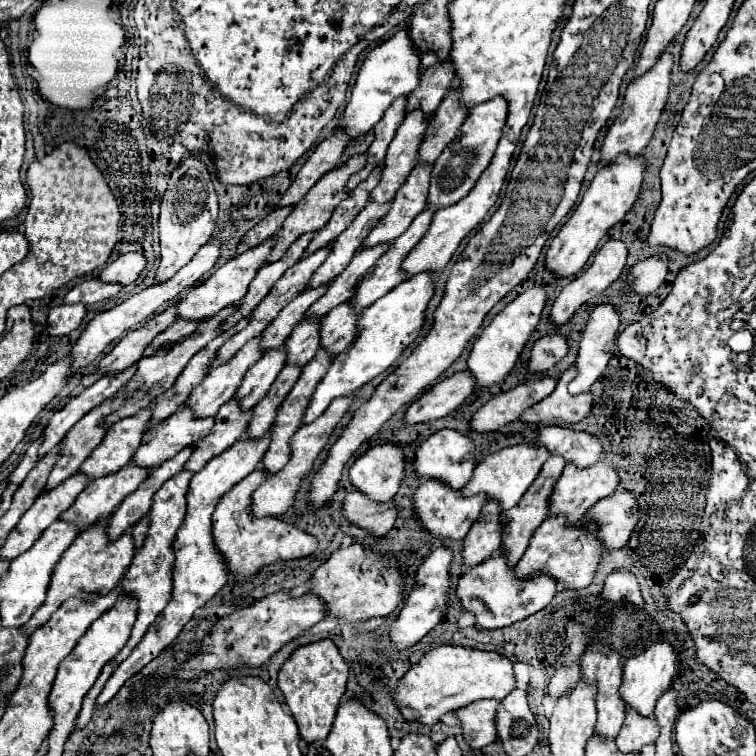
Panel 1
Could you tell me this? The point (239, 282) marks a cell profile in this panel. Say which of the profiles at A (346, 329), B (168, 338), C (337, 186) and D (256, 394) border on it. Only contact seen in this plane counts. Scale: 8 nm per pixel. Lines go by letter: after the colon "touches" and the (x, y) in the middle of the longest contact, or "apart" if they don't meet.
A: apart
B: touches (191, 319)
C: touches (273, 247)
D: apart

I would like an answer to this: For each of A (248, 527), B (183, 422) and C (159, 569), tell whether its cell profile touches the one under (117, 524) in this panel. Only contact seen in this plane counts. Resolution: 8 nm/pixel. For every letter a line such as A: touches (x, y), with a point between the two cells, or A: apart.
A: apart
B: touches (172, 457)
C: touches (161, 486)

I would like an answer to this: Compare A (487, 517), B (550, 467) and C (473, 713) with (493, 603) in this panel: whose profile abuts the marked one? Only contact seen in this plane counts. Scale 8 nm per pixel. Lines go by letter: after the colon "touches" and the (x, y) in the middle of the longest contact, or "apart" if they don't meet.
A: touches (483, 560)
B: touches (507, 559)
C: apart

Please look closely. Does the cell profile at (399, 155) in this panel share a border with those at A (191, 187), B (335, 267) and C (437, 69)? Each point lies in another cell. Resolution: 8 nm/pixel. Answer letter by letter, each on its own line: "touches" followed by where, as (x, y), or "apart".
A: apart
B: touches (380, 202)
C: touches (421, 111)

